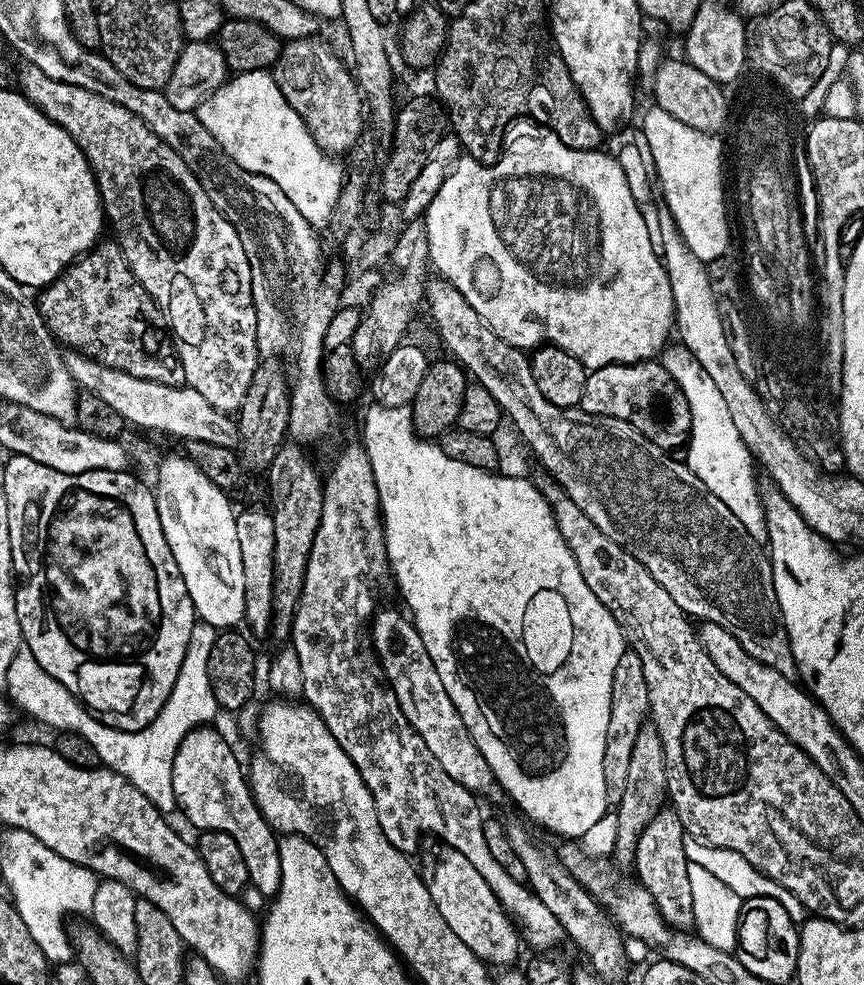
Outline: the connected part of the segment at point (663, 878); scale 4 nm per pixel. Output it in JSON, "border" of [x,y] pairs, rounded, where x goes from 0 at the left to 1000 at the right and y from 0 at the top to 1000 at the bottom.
{"border":[[[770,818],[764,825],[743,843],[743,851],[737,853],[734,889],[757,912],[757,920],[766,928],[771,937],[784,944],[796,944],[803,939],[803,908],[799,904],[797,875],[792,862],[793,843],[781,820]]]}

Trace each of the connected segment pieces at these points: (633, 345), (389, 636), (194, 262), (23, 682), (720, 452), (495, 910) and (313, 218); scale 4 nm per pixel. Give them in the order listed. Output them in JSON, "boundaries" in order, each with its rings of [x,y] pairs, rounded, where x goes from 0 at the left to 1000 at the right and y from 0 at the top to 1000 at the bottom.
{"boundaries":[[[[633,135],[622,140],[616,154],[588,158],[576,169],[563,171],[560,166],[545,160],[534,160],[523,168],[522,175],[512,185],[507,197],[495,206],[490,221],[493,225],[493,238],[497,239],[497,265],[499,271],[506,272],[510,281],[517,282],[524,290],[558,319],[558,323],[576,339],[576,343],[587,349],[594,349],[603,355],[619,354],[620,345],[630,345],[635,350],[659,357],[672,370],[681,365],[681,375],[694,374],[694,264],[699,264],[699,280],[704,280],[704,369],[735,370],[756,364],[774,348],[773,336],[780,333],[780,310],[778,308],[778,287],[773,285],[773,276],[769,272],[765,257],[755,249],[755,236],[750,232],[750,223],[741,212],[737,196],[729,193],[729,185],[720,173],[716,161],[712,157],[703,158],[699,152],[679,154],[663,152],[657,154],[649,146],[644,146],[640,138]]],[[[462,616],[459,617],[444,617],[432,627],[431,634],[428,629],[428,653],[435,663],[441,683],[457,708],[461,709],[462,719],[465,721],[466,727],[475,733],[488,751],[493,753],[498,765],[501,765],[502,770],[510,775],[512,782],[515,782],[516,786],[525,791],[525,794],[537,798],[547,806],[569,805],[572,800],[574,801],[573,786],[558,768],[557,762],[553,761],[553,757],[549,756],[549,751],[544,749],[539,735],[516,703],[512,688],[508,687],[507,680],[503,679],[501,669],[494,663],[493,654],[488,650],[488,646],[484,644],[480,634]]],[[[31,63],[22,66],[21,89],[41,110],[52,114],[63,125],[72,128],[72,132],[76,132],[76,136],[81,136],[81,140],[86,140],[86,144],[102,161],[102,166],[111,178],[111,188],[116,194],[116,205],[120,209],[124,226],[127,231],[134,235],[132,240],[139,249],[139,253],[144,255],[146,266],[150,270],[150,274],[155,274],[160,286],[164,286],[167,293],[185,310],[192,322],[193,332],[197,337],[199,333],[200,339],[204,340],[205,349],[201,349],[201,356],[211,368],[213,390],[229,396],[229,400],[234,400],[234,404],[238,404],[238,408],[243,408],[243,412],[248,412],[255,418],[260,420],[277,419],[280,408],[285,404],[285,396],[289,396],[289,388],[294,384],[296,371],[302,364],[303,358],[301,358],[300,351],[296,350],[299,338],[296,335],[296,312],[292,306],[289,266],[285,262],[285,254],[280,254],[280,242],[275,242],[269,226],[262,222],[258,215],[250,212],[248,205],[243,205],[238,193],[234,193],[234,185],[229,185],[229,181],[222,176],[220,169],[215,169],[215,164],[211,164],[211,160],[206,160],[206,156],[201,156],[201,152],[197,148],[192,148],[192,144],[188,144],[183,140],[183,136],[178,136],[171,131],[170,124],[163,118],[157,118],[150,112],[146,112],[146,108],[141,108],[122,97],[116,97],[111,93],[58,79],[58,75],[49,75],[49,71],[44,71],[44,67]]],[[[235,631],[227,632],[197,709],[183,726],[159,743],[137,741],[118,734],[81,705],[81,701],[76,701],[76,696],[72,696],[72,692],[44,676],[44,668],[37,666],[37,661],[31,656],[23,657],[16,664],[16,672],[12,672],[12,680],[7,680],[3,697],[10,712],[17,718],[20,715],[25,722],[34,723],[39,730],[47,731],[51,735],[86,737],[86,742],[95,745],[95,749],[100,749],[100,753],[113,761],[113,770],[119,779],[128,780],[131,784],[147,790],[160,802],[164,802],[164,806],[169,806],[169,810],[174,810],[183,823],[198,826],[205,823],[199,784],[204,781],[206,757],[211,749],[215,749],[215,745],[226,739],[244,736],[252,724],[248,701],[243,696],[243,660],[248,660],[251,645],[251,639]]],[[[789,347],[774,348],[763,358],[762,365],[769,371],[775,384],[780,384],[799,412],[801,442],[797,443],[794,452],[796,474],[828,504],[836,506],[836,510],[845,514],[845,518],[859,530],[859,534],[863,534],[866,540],[883,541],[884,515],[880,513],[876,484],[870,484],[873,469],[850,432],[850,427],[845,424],[845,415],[840,413],[840,407],[836,405],[831,391],[822,385],[822,380],[817,380],[813,368],[808,368],[808,363],[803,363],[801,356]]],[[[490,850],[487,858],[484,862],[484,884],[490,891],[491,898],[498,906],[499,914],[503,916],[503,922],[512,932],[515,933],[516,938],[521,944],[525,945],[535,956],[539,958],[545,966],[560,978],[576,983],[591,982],[596,977],[604,956],[601,945],[594,938],[591,931],[583,926],[581,919],[574,912],[574,908],[569,906],[569,902],[565,899],[565,895],[560,893],[556,883],[551,881],[543,873],[525,860],[519,858],[514,854],[509,854],[505,850]]],[[[304,72],[279,73],[259,82],[258,87],[234,103],[226,113],[227,118],[248,136],[248,140],[262,152],[275,169],[289,173],[295,179],[306,179],[319,186],[321,191],[332,195],[336,205],[345,209],[345,217],[367,234],[377,232],[384,225],[384,214],[391,205],[396,186],[396,171],[388,166],[385,159],[366,146],[355,126],[340,124],[340,116],[310,116],[310,79]]]]}

